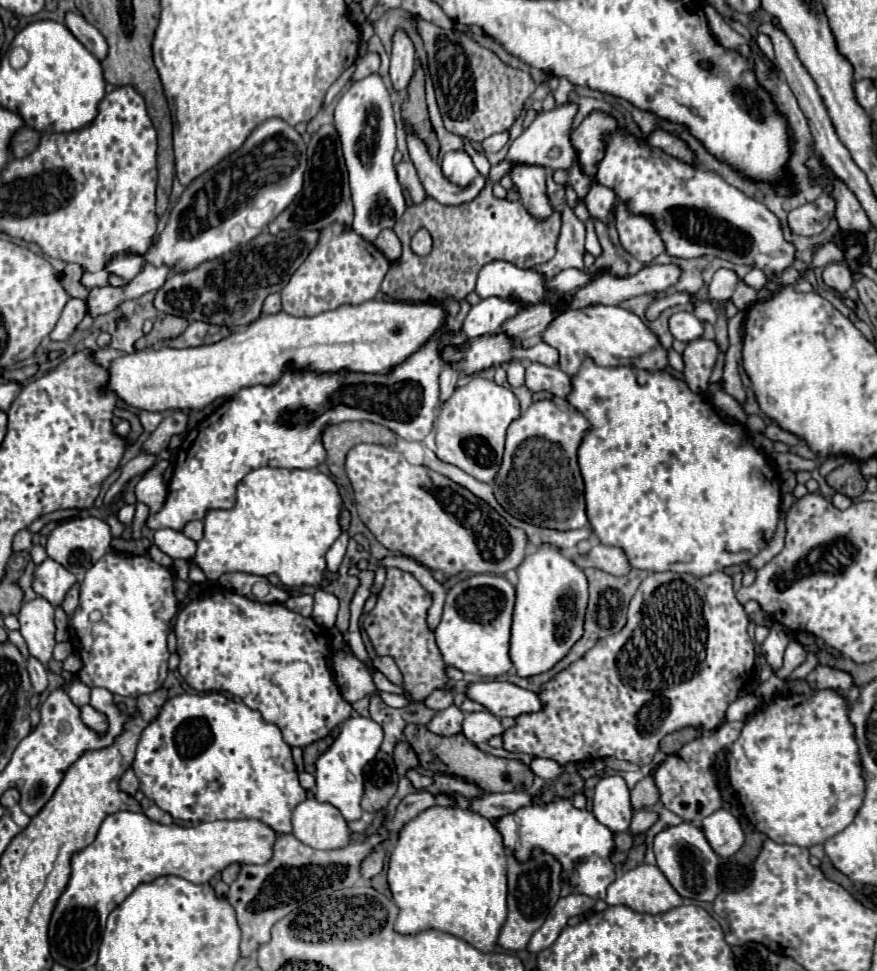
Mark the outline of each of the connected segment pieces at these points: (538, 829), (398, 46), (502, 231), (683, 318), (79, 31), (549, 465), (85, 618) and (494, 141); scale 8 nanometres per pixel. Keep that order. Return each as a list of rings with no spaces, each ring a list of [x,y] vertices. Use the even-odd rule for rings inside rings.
[[[552,791],[532,795],[532,805],[500,817],[496,829],[504,839],[504,847],[508,847],[520,863],[528,861],[534,849],[558,859],[562,865],[562,881],[568,879],[576,893],[604,899],[608,885],[616,879],[616,865],[610,861],[614,853],[614,833],[600,825],[592,811],[576,809],[570,799],[556,799]]]
[[[396,31],[394,47],[390,55],[390,79],[394,89],[406,89],[414,75],[414,47],[406,33]]]
[[[486,185],[474,201],[458,207],[446,207],[428,197],[424,203],[408,207],[394,225],[394,233],[402,241],[402,261],[386,273],[382,291],[396,301],[426,303],[432,299],[442,301],[448,295],[460,301],[474,289],[478,271],[490,261],[502,259],[520,269],[532,269],[550,261],[556,253],[560,225],[562,213],[558,209],[554,209],[550,217],[538,219],[530,215],[520,201],[496,199],[490,185]],[[420,227],[428,229],[434,241],[432,253],[426,257],[418,257],[410,249],[410,239]]]
[[[684,311],[670,317],[670,333],[674,335],[674,339],[690,343],[702,337],[704,327],[702,327],[702,321],[694,313]]]
[[[66,13],[64,23],[66,23],[66,27],[72,31],[72,35],[74,35],[90,53],[94,53],[94,57],[98,57],[98,59],[104,59],[104,57],[106,57],[108,45],[106,45],[106,41],[104,41],[104,37],[100,35],[98,29],[94,29],[90,23],[86,23],[86,19],[84,19],[80,13]]]
[[[554,397],[532,403],[528,411],[508,427],[504,461],[494,481],[498,503],[512,517],[538,527],[560,531],[586,527],[588,517],[578,447],[590,429],[588,419],[566,399]]]
[[[106,553],[84,577],[80,585],[80,605],[72,617],[68,617],[68,629],[78,641],[78,657],[82,659],[82,669],[76,677],[88,687],[104,687],[114,695],[140,697],[154,693],[162,687],[168,675],[168,625],[178,613],[178,599],[174,595],[172,573],[152,561],[148,555],[124,557],[116,553]],[[100,611],[100,621],[92,623],[90,613]]]
[[[504,131],[504,133],[496,133],[496,135],[490,135],[488,139],[482,141],[482,147],[484,147],[486,153],[496,153],[496,151],[500,151],[506,143],[508,143],[508,131]]]

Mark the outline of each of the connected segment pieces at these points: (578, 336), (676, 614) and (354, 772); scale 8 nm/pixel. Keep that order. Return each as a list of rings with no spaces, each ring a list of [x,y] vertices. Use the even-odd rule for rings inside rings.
[[[590,305],[586,309],[566,309],[554,319],[554,325],[548,325],[548,329],[542,333],[542,339],[558,349],[558,367],[568,377],[574,377],[586,359],[592,359],[602,367],[632,365],[644,371],[666,371],[668,367],[668,351],[660,345],[654,331],[638,315],[622,307]]]
[[[652,573],[652,575],[648,575],[640,583],[640,587],[634,595],[634,601],[630,601],[628,623],[624,625],[624,629],[620,633],[614,633],[614,635],[598,641],[598,645],[594,645],[594,649],[590,649],[582,659],[572,663],[566,671],[558,673],[556,679],[548,681],[540,691],[540,697],[542,697],[542,703],[546,705],[546,709],[542,709],[542,713],[530,713],[530,715],[516,717],[516,727],[502,733],[504,749],[516,751],[516,753],[526,753],[532,757],[550,757],[550,759],[558,761],[560,765],[580,763],[580,761],[596,761],[596,759],[602,759],[606,755],[636,763],[640,767],[648,765],[650,759],[654,757],[654,753],[658,751],[658,743],[662,741],[664,735],[678,731],[678,729],[684,729],[684,727],[698,727],[702,731],[712,731],[724,719],[728,705],[732,701],[736,701],[738,691],[752,677],[754,643],[748,637],[746,627],[748,627],[748,615],[744,613],[742,605],[738,603],[734,589],[732,589],[732,579],[728,575],[724,575],[724,573],[712,573],[708,577],[694,577],[688,573]]]
[[[350,717],[344,721],[340,735],[330,745],[326,753],[316,761],[316,799],[334,805],[340,809],[346,821],[354,821],[362,817],[362,769],[364,765],[378,753],[380,743],[384,739],[382,727],[370,717]]]

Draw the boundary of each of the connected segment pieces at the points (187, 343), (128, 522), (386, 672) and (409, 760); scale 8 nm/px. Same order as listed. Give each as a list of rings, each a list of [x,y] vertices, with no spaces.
[[[194,321],[188,325],[188,329],[172,341],[174,347],[198,347],[208,345],[214,341],[220,341],[228,335],[228,329],[222,329],[218,325],[206,325],[204,321]]]
[[[124,503],[124,505],[120,507],[120,511],[118,511],[118,521],[120,521],[122,525],[126,525],[126,527],[132,527],[134,511],[136,511],[136,505],[128,505],[128,503]]]
[[[376,657],[376,659],[374,659],[374,667],[376,667],[388,681],[392,681],[394,685],[402,685],[402,673],[400,673],[400,669],[396,667],[396,663],[394,663],[392,657]]]
[[[400,741],[394,749],[394,761],[396,761],[396,769],[398,773],[404,777],[410,769],[418,769],[418,757],[416,753],[410,749],[410,745],[406,745],[406,741]]]

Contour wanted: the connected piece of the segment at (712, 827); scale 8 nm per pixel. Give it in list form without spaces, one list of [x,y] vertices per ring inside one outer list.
[[[718,809],[710,817],[702,819],[700,829],[718,857],[732,857],[744,843],[744,833],[738,819],[726,809]]]

